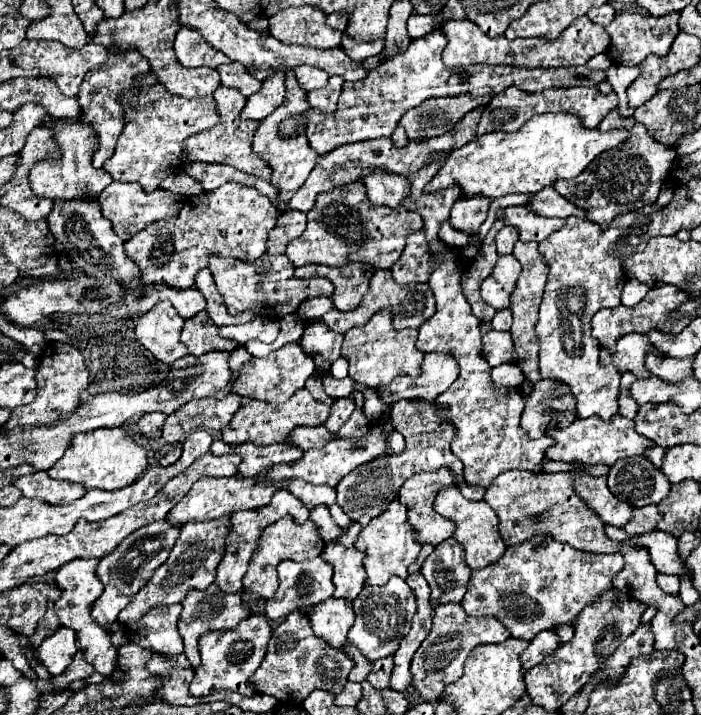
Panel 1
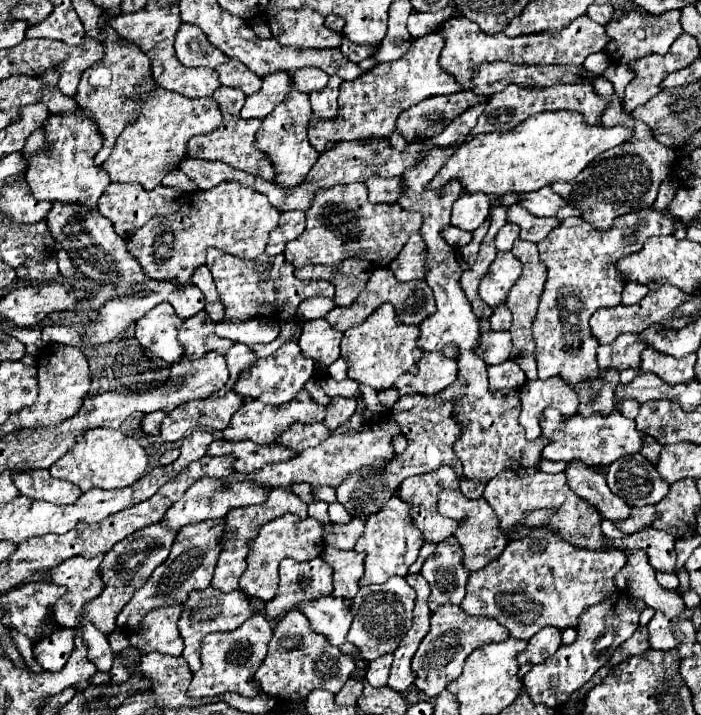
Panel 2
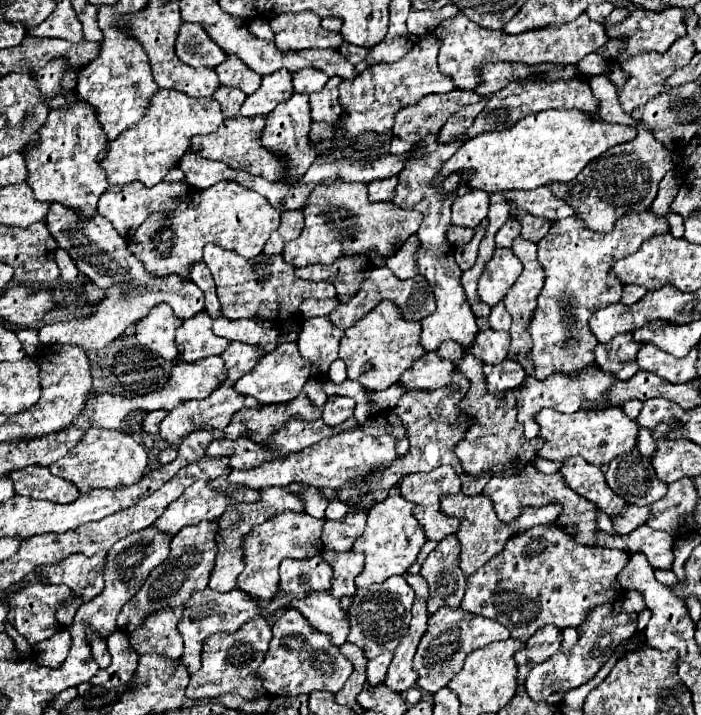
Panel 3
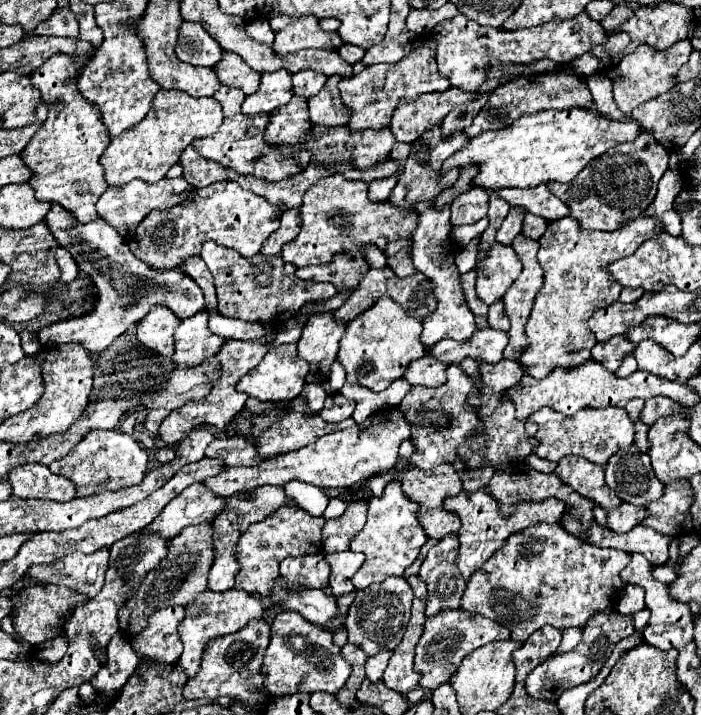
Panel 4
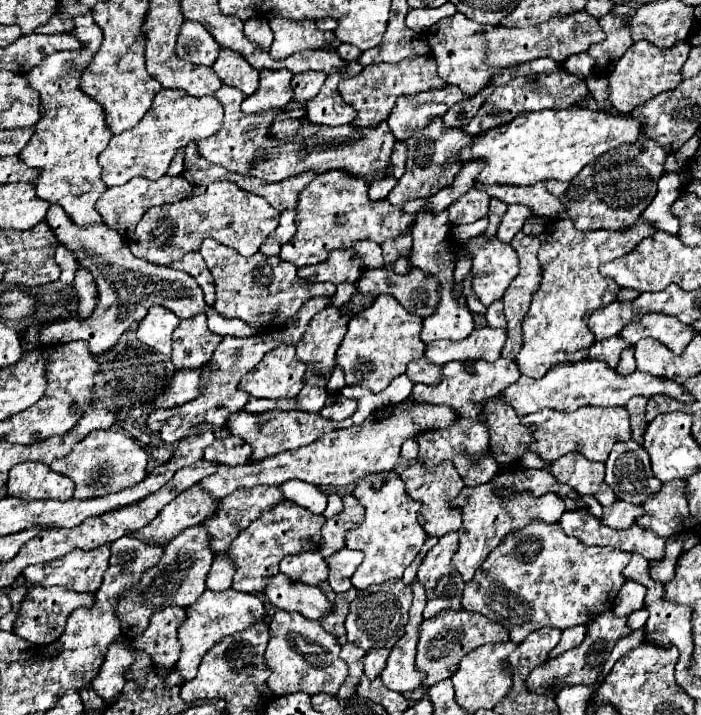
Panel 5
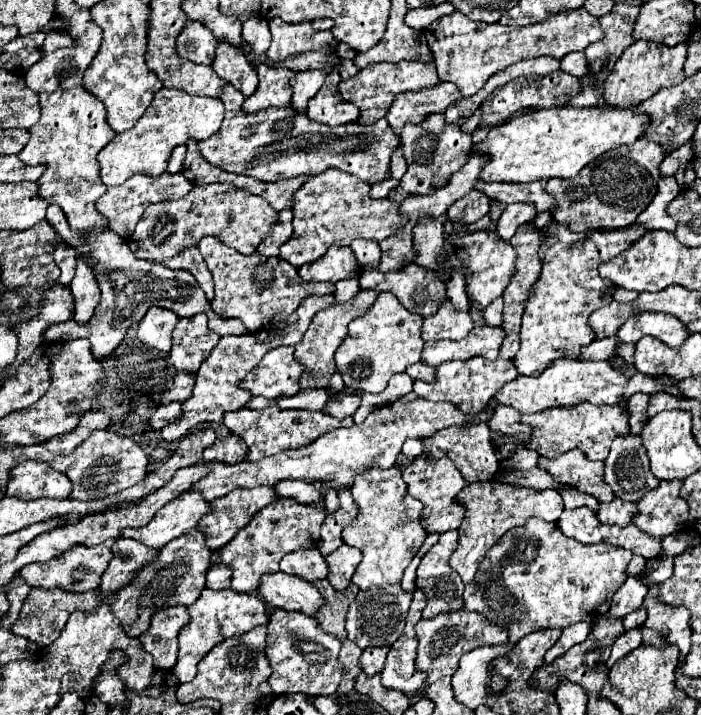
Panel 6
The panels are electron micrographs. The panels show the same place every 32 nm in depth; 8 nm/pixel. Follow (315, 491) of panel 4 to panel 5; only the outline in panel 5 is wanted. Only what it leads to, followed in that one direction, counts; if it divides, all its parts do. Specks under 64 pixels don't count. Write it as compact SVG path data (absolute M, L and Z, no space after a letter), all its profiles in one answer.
M288 480L286 484L280 486L280 490L284 492L284 498L296 502L298 506L304 506L312 514L322 514L328 504L326 492L322 492L318 486L312 486L308 482L290 482Z

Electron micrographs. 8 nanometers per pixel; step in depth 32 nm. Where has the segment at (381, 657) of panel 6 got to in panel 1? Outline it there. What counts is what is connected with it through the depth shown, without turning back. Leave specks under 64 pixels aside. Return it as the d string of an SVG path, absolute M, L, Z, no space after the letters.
M392 656L376 660L374 666L372 666L372 672L368 674L368 682L370 682L374 688L390 688L392 668L394 668L394 660L392 660Z

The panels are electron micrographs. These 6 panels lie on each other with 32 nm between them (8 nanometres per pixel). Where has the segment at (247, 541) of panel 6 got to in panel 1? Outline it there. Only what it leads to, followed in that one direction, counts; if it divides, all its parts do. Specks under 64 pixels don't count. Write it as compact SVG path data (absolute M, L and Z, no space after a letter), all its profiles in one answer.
M284 518L284 520L278 520L276 524L268 526L264 532L262 532L262 538L260 538L260 552L256 552L256 556L252 558L252 564L244 576L244 588L248 588L248 592L256 592L260 594L262 598L272 598L276 588L278 588L278 564L282 560L294 560L294 562L304 562L304 560L310 560L310 558L316 558L320 556L320 552L324 550L324 542L320 540L318 532L316 532L316 526L308 520L306 524L298 526L292 518Z

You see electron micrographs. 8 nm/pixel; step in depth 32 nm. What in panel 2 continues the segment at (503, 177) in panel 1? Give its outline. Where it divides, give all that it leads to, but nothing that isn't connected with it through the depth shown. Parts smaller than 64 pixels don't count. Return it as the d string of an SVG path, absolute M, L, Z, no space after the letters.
M542 112L530 116L512 132L490 132L464 142L432 178L428 190L444 188L456 178L470 194L484 192L488 196L504 196L508 192L534 192L558 180L576 178L594 156L622 144L630 134L632 132L626 126L586 126L576 112Z

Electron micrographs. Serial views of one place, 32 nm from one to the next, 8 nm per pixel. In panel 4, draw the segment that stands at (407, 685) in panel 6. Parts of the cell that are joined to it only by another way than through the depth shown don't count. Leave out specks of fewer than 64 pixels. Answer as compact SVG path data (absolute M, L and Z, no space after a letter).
M412 576L408 580L408 584L412 586L414 590L414 604L412 604L412 618L410 618L410 624L408 624L408 630L402 638L402 642L396 646L396 650L392 652L392 658L390 658L390 664L384 672L384 684L400 694L406 694L408 690L412 690L414 686L418 686L418 680L420 680L420 674L414 672L414 648L422 636L422 630L424 630L424 622L426 622L426 616L424 616L424 608L426 608L426 584L422 578L418 576Z

